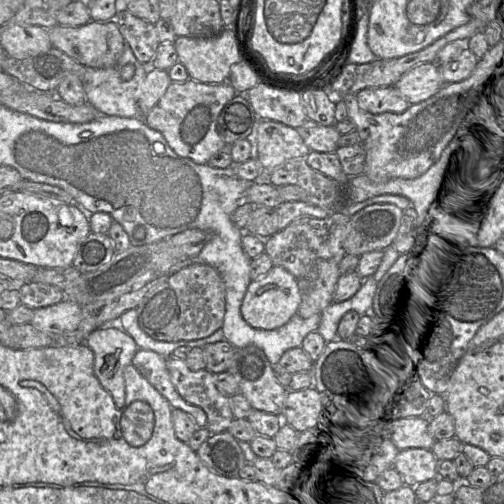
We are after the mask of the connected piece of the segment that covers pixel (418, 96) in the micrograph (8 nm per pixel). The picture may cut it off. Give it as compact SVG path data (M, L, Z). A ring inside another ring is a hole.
M422 63L407 71L394 88L410 104L417 104L433 96L443 86L438 67Z

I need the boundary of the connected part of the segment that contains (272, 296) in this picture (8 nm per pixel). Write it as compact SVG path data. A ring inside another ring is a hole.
M273 265L262 277L249 283L241 304L241 315L253 328L274 330L286 324L298 311L301 296L295 277L286 269Z

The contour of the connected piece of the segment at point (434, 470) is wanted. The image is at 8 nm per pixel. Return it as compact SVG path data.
M402 447L398 448L393 467L406 486L416 487L438 478L438 462L431 449Z

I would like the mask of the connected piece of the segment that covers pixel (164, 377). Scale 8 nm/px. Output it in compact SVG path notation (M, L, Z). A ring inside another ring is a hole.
M139 349L131 364L169 402L172 409L187 413L198 428L206 427L207 416L203 409L188 404L178 394L171 381L165 357L151 350Z

